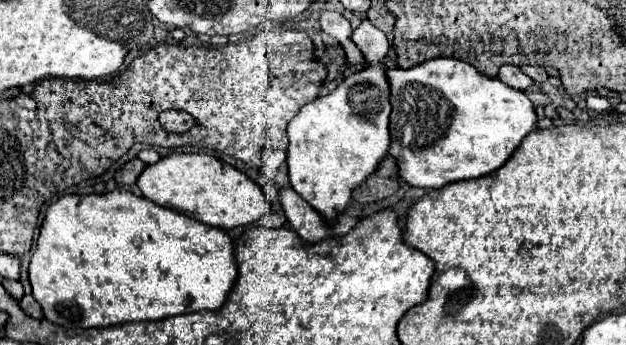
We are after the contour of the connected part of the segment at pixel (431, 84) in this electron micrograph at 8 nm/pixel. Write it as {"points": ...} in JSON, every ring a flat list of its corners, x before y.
{"points":[[434,58,414,68,390,68,390,154,398,160,398,176,410,186,442,188,450,182,472,180,498,170,518,148,522,138,536,130,536,112,528,96,502,84,498,78,482,76,474,66,456,58]]}

